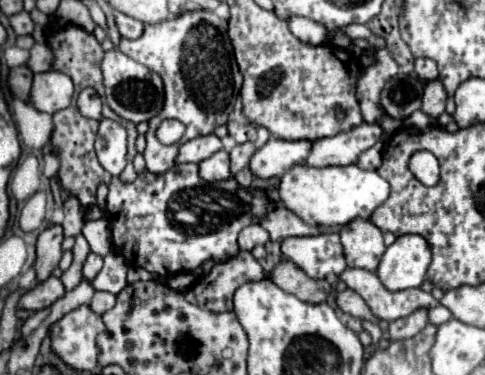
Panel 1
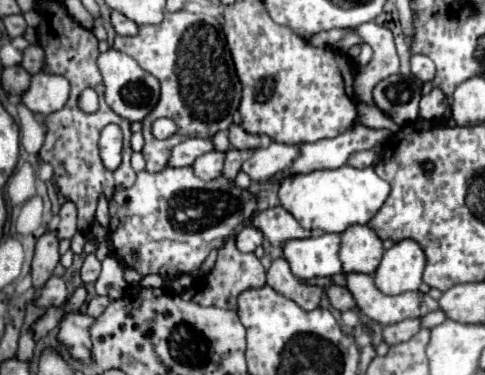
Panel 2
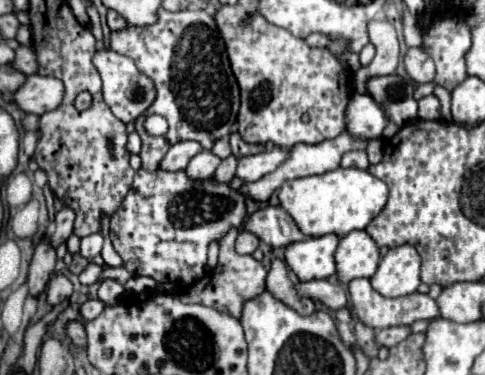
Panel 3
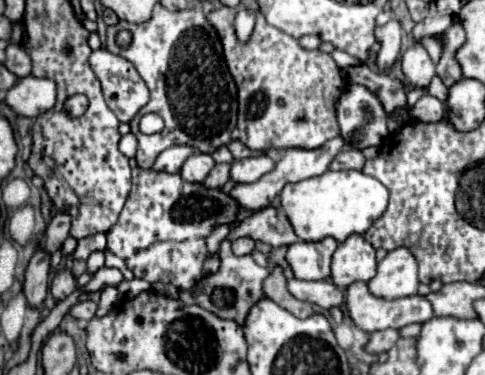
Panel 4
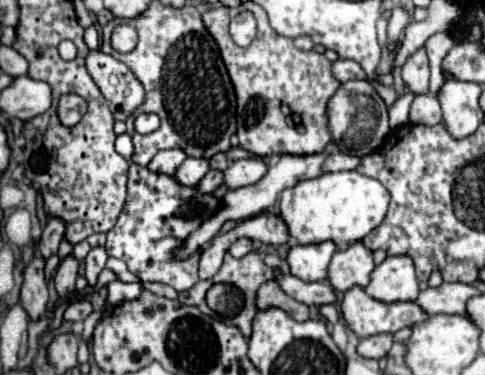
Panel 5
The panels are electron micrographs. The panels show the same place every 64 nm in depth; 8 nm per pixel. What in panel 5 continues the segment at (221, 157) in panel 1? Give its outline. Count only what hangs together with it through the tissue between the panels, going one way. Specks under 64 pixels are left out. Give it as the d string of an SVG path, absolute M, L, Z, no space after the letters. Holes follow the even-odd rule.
M186 158L182 166L176 170L176 180L184 186L196 186L208 170L210 170L210 160Z

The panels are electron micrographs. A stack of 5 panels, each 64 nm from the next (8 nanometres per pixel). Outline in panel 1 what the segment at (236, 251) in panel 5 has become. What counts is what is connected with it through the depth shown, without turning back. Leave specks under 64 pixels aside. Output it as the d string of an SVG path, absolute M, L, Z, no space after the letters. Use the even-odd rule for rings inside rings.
M250 224L246 226L240 236L238 236L238 244L242 250L252 250L258 244L266 244L270 240L270 234L260 226L260 224Z

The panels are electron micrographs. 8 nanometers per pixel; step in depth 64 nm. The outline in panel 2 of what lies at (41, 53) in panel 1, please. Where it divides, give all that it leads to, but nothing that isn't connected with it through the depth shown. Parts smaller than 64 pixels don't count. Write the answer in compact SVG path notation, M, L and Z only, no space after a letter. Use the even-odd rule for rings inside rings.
M30 44L26 50L24 50L24 58L22 58L22 68L30 74L36 74L44 68L44 50L38 46L38 44Z

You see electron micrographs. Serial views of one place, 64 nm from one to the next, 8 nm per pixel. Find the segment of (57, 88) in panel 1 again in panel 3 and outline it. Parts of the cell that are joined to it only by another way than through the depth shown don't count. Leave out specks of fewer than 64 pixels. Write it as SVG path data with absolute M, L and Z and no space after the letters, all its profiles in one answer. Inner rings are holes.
M32 74L24 86L14 94L14 102L26 114L38 114L56 110L64 98L64 82L52 76Z

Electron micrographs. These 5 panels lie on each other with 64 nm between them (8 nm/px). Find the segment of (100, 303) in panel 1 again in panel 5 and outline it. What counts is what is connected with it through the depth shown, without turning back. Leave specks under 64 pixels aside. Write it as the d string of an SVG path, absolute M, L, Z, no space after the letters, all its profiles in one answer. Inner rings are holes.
M78 300L78 302L72 302L68 306L68 310L64 312L64 320L72 320L72 322L78 322L78 320L86 320L90 314L92 314L92 304L88 300Z

